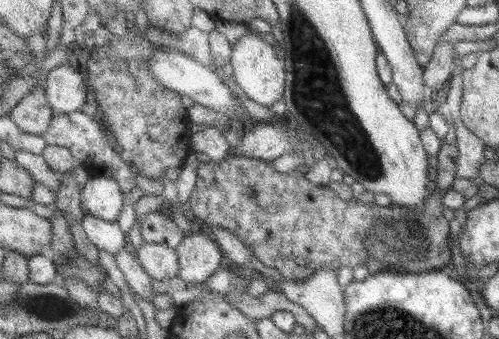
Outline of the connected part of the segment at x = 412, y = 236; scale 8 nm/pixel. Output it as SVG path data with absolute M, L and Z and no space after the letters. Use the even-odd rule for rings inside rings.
M442 142L436 156L436 190L431 195L426 195L421 207L412 208L393 203L382 207L374 203L362 203L356 198L340 199L327 186L312 184L304 169L279 173L272 161L251 159L234 153L217 163L209 161L198 164L197 185L192 190L190 205L194 215L202 218L208 225L218 224L221 228L231 230L243 243L250 246L263 265L276 269L285 281L305 281L322 267L338 272L341 267L355 269L357 265L365 265L370 274L439 270L439 267L451 261L449 226L441 214L440 198L456 178L456 147L453 143Z

